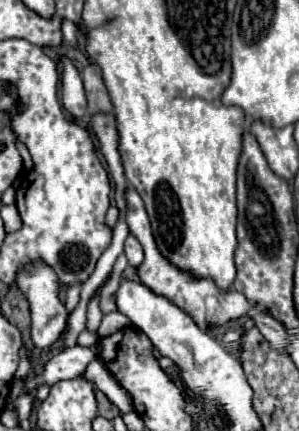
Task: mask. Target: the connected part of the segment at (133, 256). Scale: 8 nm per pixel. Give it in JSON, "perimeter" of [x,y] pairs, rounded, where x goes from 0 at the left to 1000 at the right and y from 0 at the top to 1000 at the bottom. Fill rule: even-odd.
{"perimeter":[[[428,543],[421,561],[415,561],[415,589],[421,589],[435,617],[468,617],[475,613],[482,580],[475,580],[475,566],[455,557],[448,543]]]}

